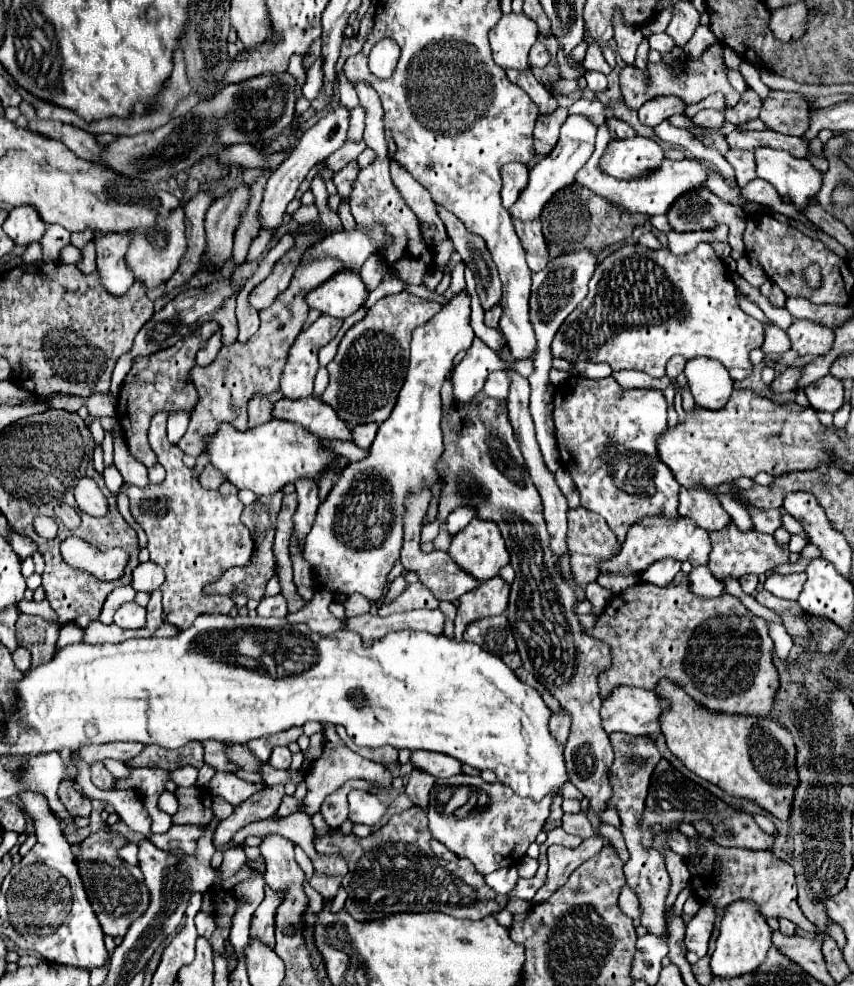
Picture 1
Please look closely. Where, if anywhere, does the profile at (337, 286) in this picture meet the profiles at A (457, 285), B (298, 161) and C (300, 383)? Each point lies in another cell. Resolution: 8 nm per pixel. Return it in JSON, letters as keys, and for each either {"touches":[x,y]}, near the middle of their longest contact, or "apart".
{"A":"apart","B":"apart","C":{"touches":[332,316]}}

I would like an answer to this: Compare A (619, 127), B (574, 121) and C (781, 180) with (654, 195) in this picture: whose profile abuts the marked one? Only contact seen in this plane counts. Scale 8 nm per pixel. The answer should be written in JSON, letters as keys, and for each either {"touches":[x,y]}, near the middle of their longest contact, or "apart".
{"A":{"touches":[609,130]},"B":{"touches":[589,157]},"C":"apart"}

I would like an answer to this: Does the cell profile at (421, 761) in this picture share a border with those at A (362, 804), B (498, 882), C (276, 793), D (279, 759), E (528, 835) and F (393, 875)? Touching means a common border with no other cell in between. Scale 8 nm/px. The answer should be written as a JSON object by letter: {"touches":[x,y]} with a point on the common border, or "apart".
{"A":"apart","B":"apart","C":"apart","D":"apart","E":{"touches":[447,777]},"F":"apart"}

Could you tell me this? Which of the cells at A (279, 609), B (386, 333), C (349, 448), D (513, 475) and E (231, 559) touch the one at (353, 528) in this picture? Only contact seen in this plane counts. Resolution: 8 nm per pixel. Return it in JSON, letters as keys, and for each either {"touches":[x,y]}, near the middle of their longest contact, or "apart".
{"A":"apart","B":{"touches":[408,362]},"C":{"touches":[362,459]},"D":{"touches":[442,447]},"E":"apart"}

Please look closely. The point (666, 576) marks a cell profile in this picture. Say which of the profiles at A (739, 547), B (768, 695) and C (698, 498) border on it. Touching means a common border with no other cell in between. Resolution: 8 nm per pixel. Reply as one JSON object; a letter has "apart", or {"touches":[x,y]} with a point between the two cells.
{"A":"apart","B":{"touches":[658,584]},"C":"apart"}

